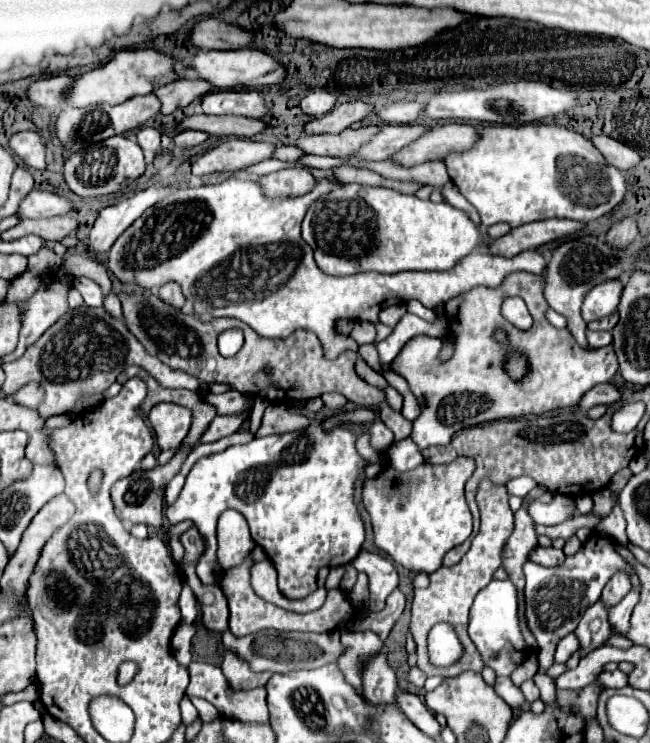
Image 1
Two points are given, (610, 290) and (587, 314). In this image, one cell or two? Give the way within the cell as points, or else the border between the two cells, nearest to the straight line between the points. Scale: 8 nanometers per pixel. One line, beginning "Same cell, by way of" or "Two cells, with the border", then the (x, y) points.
Same cell, by way of (590, 301), (586, 313)

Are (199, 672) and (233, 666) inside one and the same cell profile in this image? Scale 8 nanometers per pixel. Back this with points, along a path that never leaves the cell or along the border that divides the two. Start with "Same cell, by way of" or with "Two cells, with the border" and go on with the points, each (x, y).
Two cells, with the border (221, 666), (222, 673), (224, 673), (226, 679), (228, 680), (228, 683), (235, 690), (253, 689), (257, 686), (266, 686)

